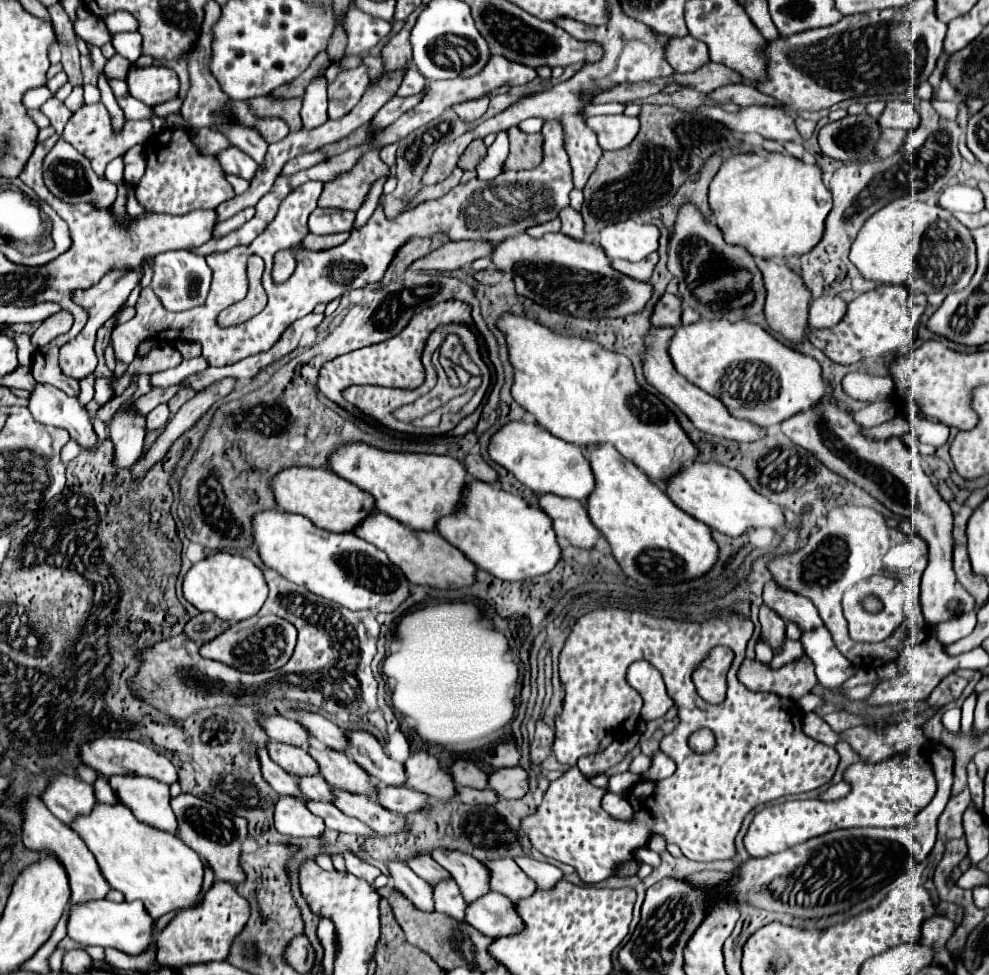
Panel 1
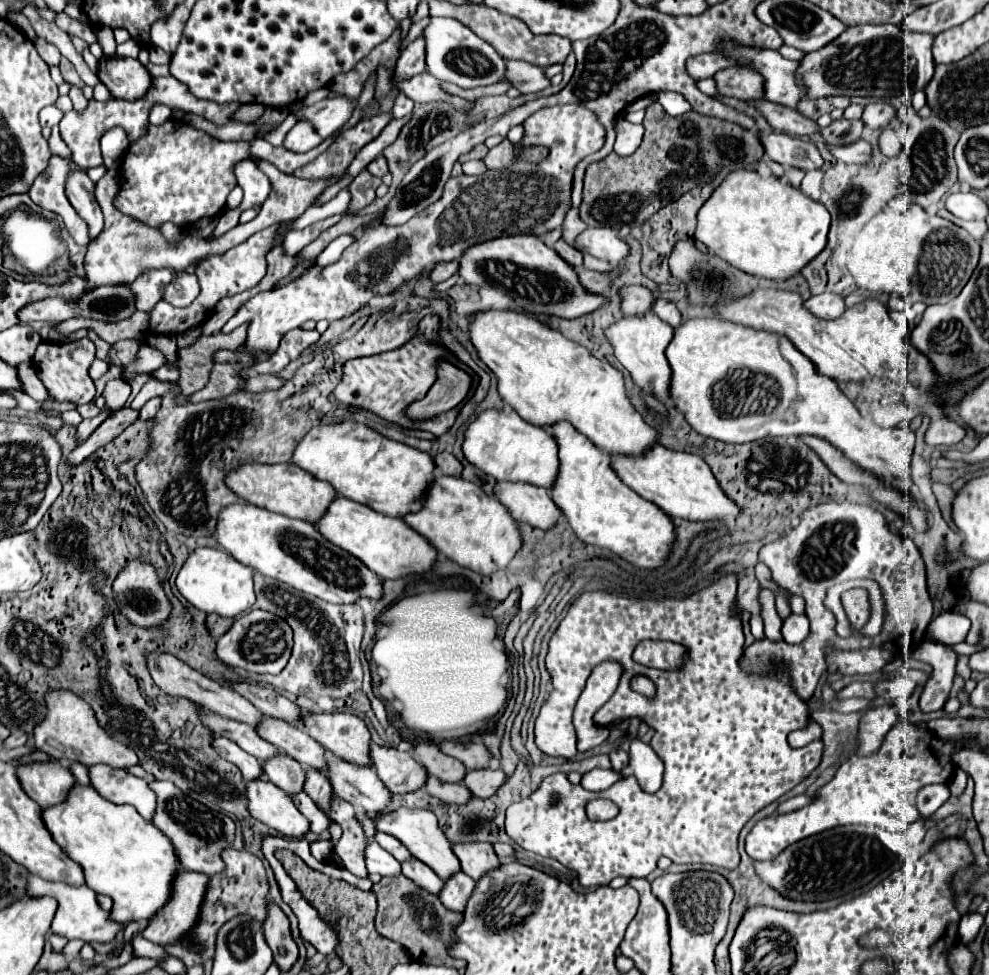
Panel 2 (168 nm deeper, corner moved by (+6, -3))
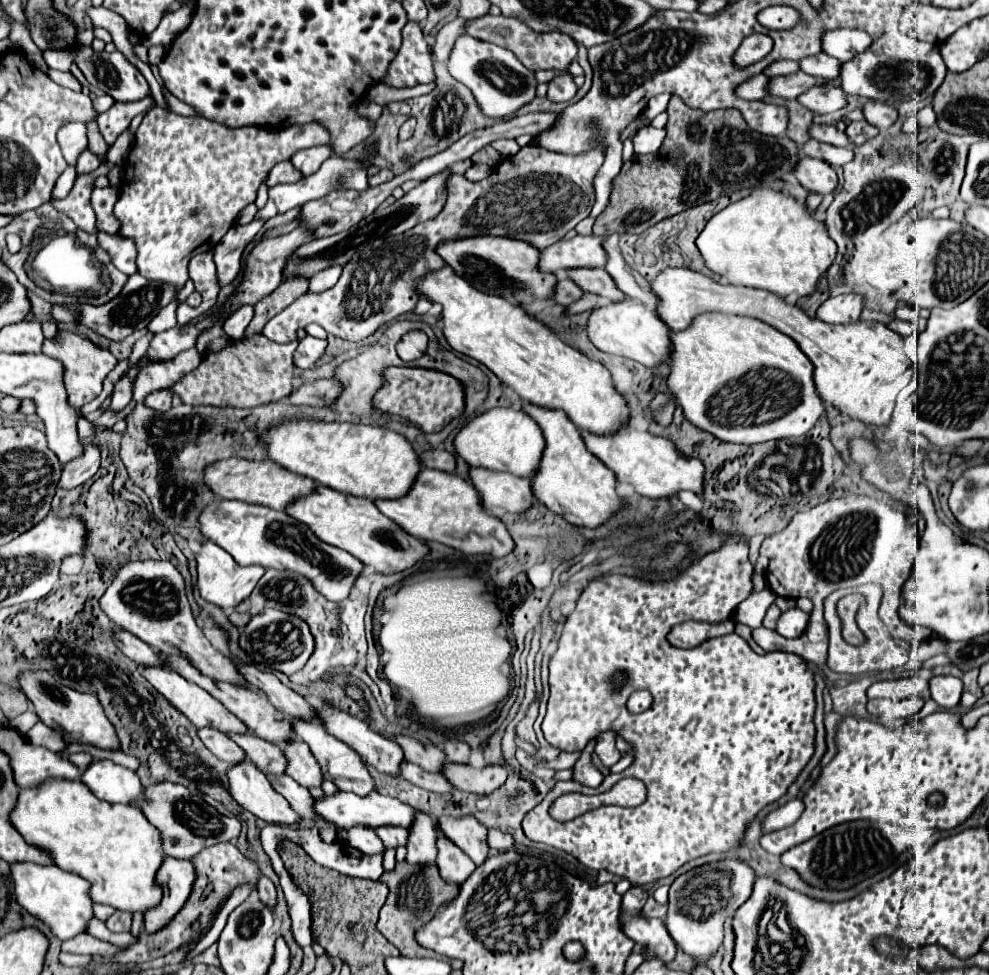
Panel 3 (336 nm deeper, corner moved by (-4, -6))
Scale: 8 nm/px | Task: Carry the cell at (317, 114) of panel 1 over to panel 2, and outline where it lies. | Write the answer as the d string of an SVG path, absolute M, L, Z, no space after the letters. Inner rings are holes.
M301 120L299 124L295 124L283 142L283 148L291 150L291 152L309 152L311 148L319 146L323 140L321 136L317 136L317 132L313 132L313 126L305 120Z

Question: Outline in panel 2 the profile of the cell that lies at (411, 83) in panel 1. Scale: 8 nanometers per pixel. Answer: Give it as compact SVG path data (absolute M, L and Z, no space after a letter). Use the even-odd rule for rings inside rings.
M399 94L395 106L393 106L393 118L405 118L413 110L413 100Z

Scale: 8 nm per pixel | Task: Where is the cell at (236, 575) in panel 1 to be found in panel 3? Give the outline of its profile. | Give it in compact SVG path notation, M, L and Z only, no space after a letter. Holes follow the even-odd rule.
M207 541L207 543L203 543L201 553L197 555L197 573L199 573L197 575L197 587L199 587L201 597L207 603L213 603L213 605L221 607L223 611L233 611L239 603L243 603L251 595L257 581L263 577L265 569L259 567L259 565L241 567L241 565L235 563L235 559L225 549Z

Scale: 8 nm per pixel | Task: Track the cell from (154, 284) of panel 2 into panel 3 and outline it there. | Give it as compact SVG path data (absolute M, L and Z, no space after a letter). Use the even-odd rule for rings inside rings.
M161 107L151 109L137 133L133 149L127 155L123 165L123 183L119 201L115 203L115 217L121 221L121 235L127 235L137 245L137 273L145 279L163 281L175 287L175 297L167 307L163 307L157 317L149 323L151 333L161 333L177 327L175 309L179 305L177 297L189 279L187 263L193 255L201 253L201 249L213 249L229 227L235 223L239 211L255 201L257 189L271 167L279 161L291 159L291 155L299 149L313 145L327 145L331 139L327 127L319 121L311 121L305 125L291 125L287 129L267 129L267 127L241 127L229 129L221 123L209 121L205 117L183 117L175 113L165 113Z

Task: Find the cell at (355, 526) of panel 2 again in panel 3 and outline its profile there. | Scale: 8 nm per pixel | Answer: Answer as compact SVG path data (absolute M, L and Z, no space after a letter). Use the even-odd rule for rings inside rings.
M317 485L317 491L309 497L297 499L291 503L285 513L305 523L319 539L329 545L341 547L357 557L365 565L373 565L377 573L393 575L405 569L411 569L417 561L431 553L429 545L417 537L405 533L397 523L385 517L373 501L369 499L355 499L353 495L341 495L341 491Z

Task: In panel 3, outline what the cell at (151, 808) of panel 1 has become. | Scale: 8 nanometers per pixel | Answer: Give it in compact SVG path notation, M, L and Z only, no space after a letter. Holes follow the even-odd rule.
M95 759L83 773L81 781L107 803L135 805L143 801L143 785L137 773L109 759Z

